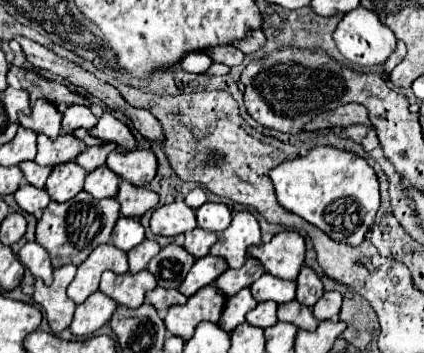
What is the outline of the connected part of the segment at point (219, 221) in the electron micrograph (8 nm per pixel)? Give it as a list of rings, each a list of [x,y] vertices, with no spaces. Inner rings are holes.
[[[204,203],[196,209],[196,219],[200,229],[220,233],[230,225],[232,211],[224,203]]]

